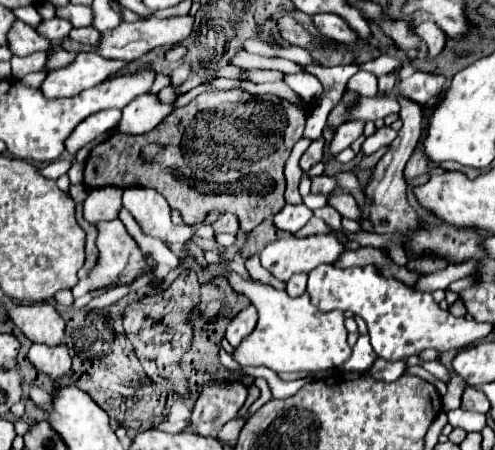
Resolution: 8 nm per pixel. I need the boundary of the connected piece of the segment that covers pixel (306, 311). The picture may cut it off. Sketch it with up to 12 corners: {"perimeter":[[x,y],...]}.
{"perimeter":[[231,272],[257,308],[241,366],[329,370],[349,356],[343,312]]}

